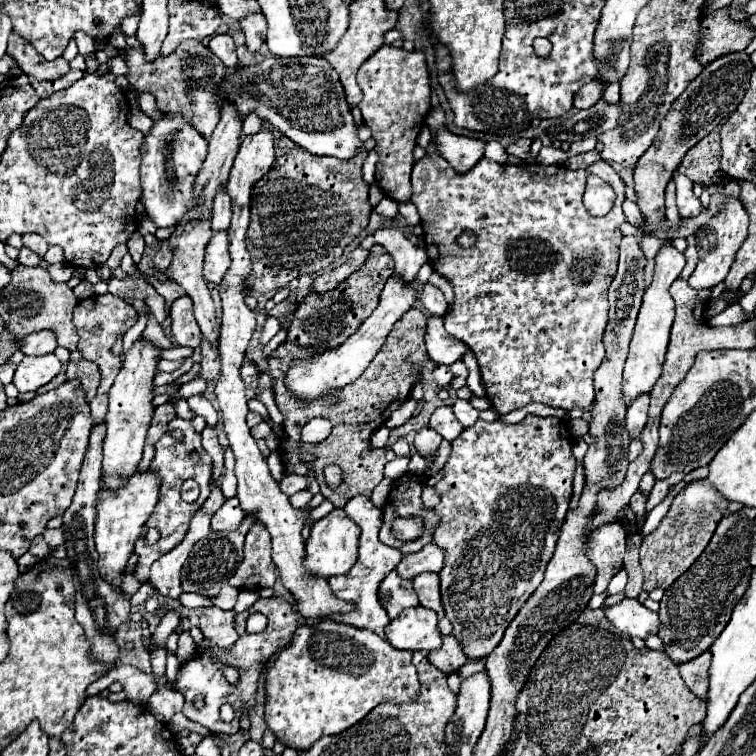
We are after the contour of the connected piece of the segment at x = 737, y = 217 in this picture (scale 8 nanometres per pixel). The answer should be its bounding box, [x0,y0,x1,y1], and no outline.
[689,196,747,290]

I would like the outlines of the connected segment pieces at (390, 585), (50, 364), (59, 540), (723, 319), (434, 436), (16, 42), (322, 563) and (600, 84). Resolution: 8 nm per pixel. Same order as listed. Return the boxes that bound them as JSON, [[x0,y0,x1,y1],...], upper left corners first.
[[379,570,417,620],[13,354,61,392],[43,528,63,548],[707,302,745,326],[413,426,443,454],[7,34,69,80],[303,508,359,578],[573,78,605,108]]

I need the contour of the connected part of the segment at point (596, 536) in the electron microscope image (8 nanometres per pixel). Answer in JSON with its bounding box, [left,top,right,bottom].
[585,520,625,594]

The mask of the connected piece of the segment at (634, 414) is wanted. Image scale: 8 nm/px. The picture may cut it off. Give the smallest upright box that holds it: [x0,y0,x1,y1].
[625,394,649,438]

